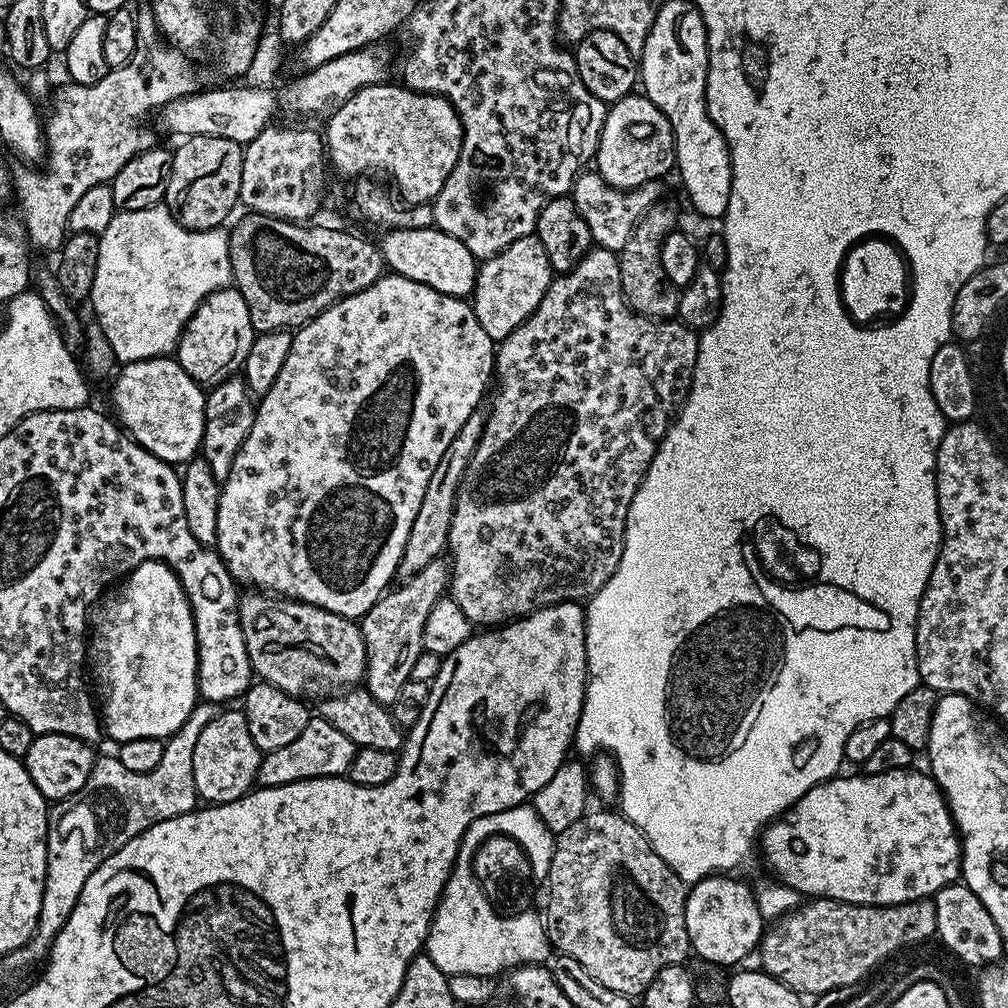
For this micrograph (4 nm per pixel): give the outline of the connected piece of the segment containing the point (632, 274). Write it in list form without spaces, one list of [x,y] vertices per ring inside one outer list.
[[[657,202],[650,210],[646,210],[644,217],[634,226],[630,238],[626,238],[626,246],[618,253],[624,301],[638,314],[653,318],[675,317],[681,291],[670,282],[670,278],[666,278],[666,270],[662,270],[662,242],[666,242],[666,234],[678,228],[675,206],[664,203]]]

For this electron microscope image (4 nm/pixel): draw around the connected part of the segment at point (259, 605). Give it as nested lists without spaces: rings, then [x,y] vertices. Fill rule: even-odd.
[[[248,590],[240,598],[240,621],[253,673],[263,683],[278,686],[278,690],[286,690],[286,694],[312,702],[312,699],[315,701],[317,698],[327,698],[359,685],[364,679],[368,659],[364,635],[356,620],[348,620],[345,616],[322,610],[301,600],[289,600],[287,596],[269,594],[264,590]]]

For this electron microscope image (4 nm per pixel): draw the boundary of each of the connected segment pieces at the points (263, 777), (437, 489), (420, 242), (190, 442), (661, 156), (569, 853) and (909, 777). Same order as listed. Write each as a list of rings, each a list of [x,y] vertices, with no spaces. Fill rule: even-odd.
[[[312,718],[309,719],[306,730],[302,730],[302,734],[298,734],[298,738],[294,738],[294,742],[289,742],[287,746],[261,755],[260,769],[256,772],[256,784],[261,788],[273,788],[274,786],[286,786],[290,782],[302,782],[310,778],[344,776],[348,771],[350,762],[354,762],[357,751],[356,744],[350,742],[350,738],[346,738],[346,734],[342,734],[342,730],[336,729],[329,720]]]
[[[483,407],[475,408],[470,414],[470,418],[466,418],[466,422],[462,422],[462,430],[458,430],[458,434],[454,434],[454,442],[450,442],[450,446],[446,446],[446,454],[442,454],[438,466],[434,466],[434,474],[430,474],[430,482],[426,482],[426,494],[422,494],[422,506],[418,506],[414,526],[410,526],[410,534],[406,537],[406,546],[400,559],[400,565],[396,567],[396,576],[401,581],[409,580],[411,576],[418,574],[418,570],[422,570],[422,566],[441,559],[442,553],[447,549],[458,486],[462,482],[462,474],[466,470],[468,459],[474,454],[474,450],[482,438],[485,419],[485,409]]]
[[[433,226],[430,228],[394,228],[383,233],[384,241],[379,241],[378,247],[380,253],[384,256],[385,265],[395,275],[397,276],[405,276],[406,278],[410,278],[414,282],[422,282],[426,286],[430,286],[434,290],[438,290],[442,294],[450,294],[451,296],[458,296],[461,298],[471,297],[472,287],[476,285],[476,269],[478,267],[477,257],[472,256],[470,254],[470,250],[466,250],[466,246],[462,246],[462,242],[458,242],[458,238],[454,238],[453,236],[447,236],[445,232],[441,232],[439,228]]]
[[[171,355],[135,360],[124,364],[115,376],[116,381],[112,384],[115,415],[123,431],[133,440],[150,454],[173,466],[187,464],[201,451],[206,392],[194,378],[190,378],[190,374],[186,374],[186,370],[182,370],[177,360]]]
[[[633,94],[624,96],[612,103],[605,111],[604,125],[600,131],[600,141],[594,157],[595,171],[600,173],[601,178],[610,186],[627,190],[642,186],[651,180],[660,180],[668,171],[671,173],[675,167],[676,143],[674,142],[672,127],[666,118],[666,114],[662,114],[662,110],[658,110],[658,106],[654,106],[651,98],[643,94]]]
[[[588,810],[573,825],[567,826],[566,829],[558,833],[553,846],[553,860],[550,862],[549,874],[546,877],[547,884],[548,916],[546,915],[546,927],[551,947],[557,953],[578,958],[578,962],[582,962],[585,970],[594,974],[594,978],[598,978],[598,982],[602,982],[602,986],[607,986],[609,990],[614,990],[629,998],[643,997],[650,982],[654,982],[654,974],[658,974],[658,970],[666,970],[666,966],[684,964],[687,961],[687,956],[690,956],[688,927],[686,926],[689,889],[678,878],[678,874],[674,874],[674,870],[670,870],[670,866],[666,866],[666,862],[662,862],[662,858],[658,858],[658,854],[652,848],[652,843],[645,838],[642,830],[638,826],[634,826],[634,822],[630,822],[619,811],[593,812],[593,810]]]
[[[894,770],[866,776],[837,775],[831,780],[824,780],[818,786],[814,786],[798,802],[794,802],[791,808],[782,816],[776,817],[771,824],[765,827],[758,840],[759,851],[764,851],[764,860],[776,871],[775,879],[779,883],[792,888],[804,898],[823,898],[825,900],[841,900],[847,904],[877,904],[885,908],[891,904],[905,904],[911,900],[927,900],[935,897],[938,890],[947,884],[955,884],[961,879],[962,869],[960,867],[960,837],[956,825],[952,823],[952,813],[948,810],[948,801],[944,793],[940,791],[935,780],[927,771],[917,770]]]

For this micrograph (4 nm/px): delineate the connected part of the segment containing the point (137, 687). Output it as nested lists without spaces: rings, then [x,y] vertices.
[[[147,560],[139,564],[133,572],[129,572],[126,579],[119,586],[100,597],[90,616],[90,648],[96,651],[96,660],[104,667],[104,684],[108,687],[108,693],[104,696],[104,708],[102,704],[102,728],[110,739],[116,740],[117,745],[130,742],[134,738],[158,738],[164,740],[181,728],[188,721],[190,714],[198,703],[198,689],[196,686],[196,674],[198,661],[196,658],[196,627],[192,617],[192,607],[188,596],[184,592],[182,582],[178,574],[163,560]]]

